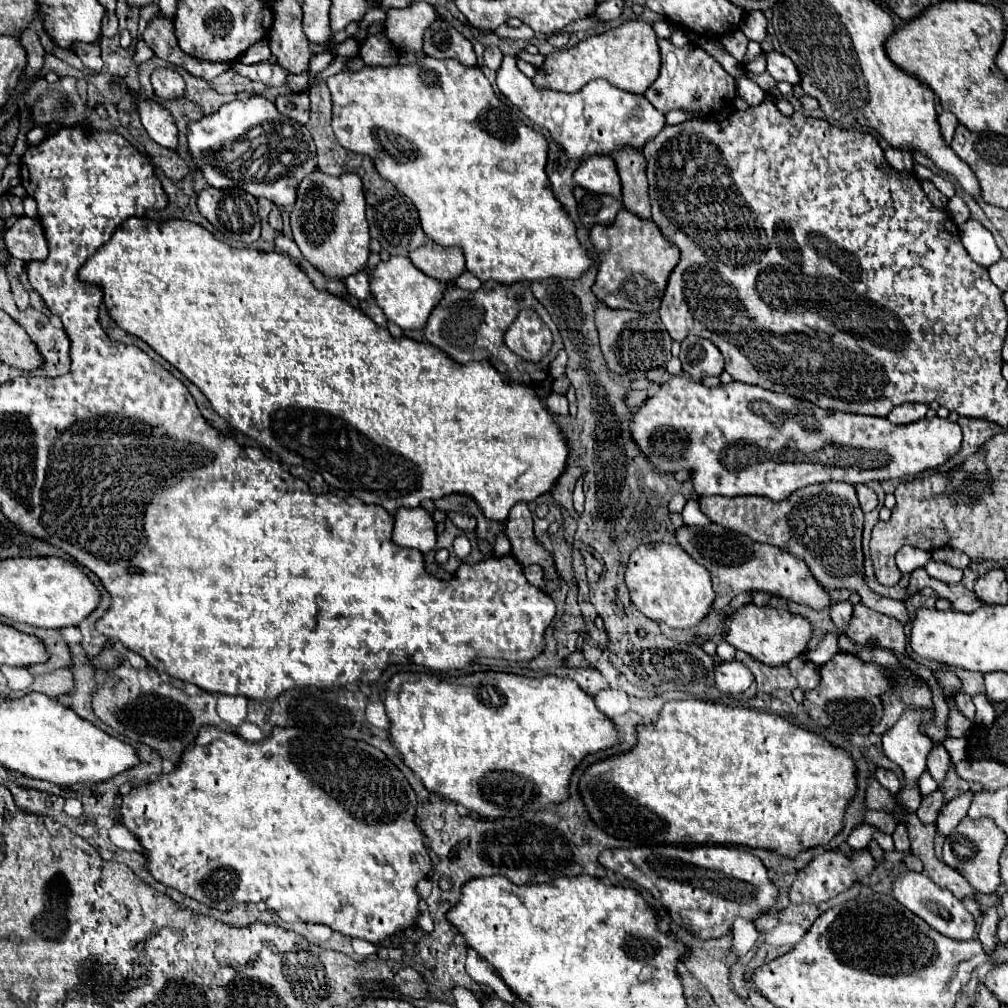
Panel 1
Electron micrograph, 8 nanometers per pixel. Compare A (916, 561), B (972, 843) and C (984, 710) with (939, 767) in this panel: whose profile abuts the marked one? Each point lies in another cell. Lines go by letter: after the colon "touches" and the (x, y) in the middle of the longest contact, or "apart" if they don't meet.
A: apart
B: apart
C: apart

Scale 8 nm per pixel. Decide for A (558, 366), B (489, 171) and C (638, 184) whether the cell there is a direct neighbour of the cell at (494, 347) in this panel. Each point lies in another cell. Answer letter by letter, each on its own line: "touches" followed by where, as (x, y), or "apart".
A: touches (553, 359)
B: touches (504, 284)
C: apart

